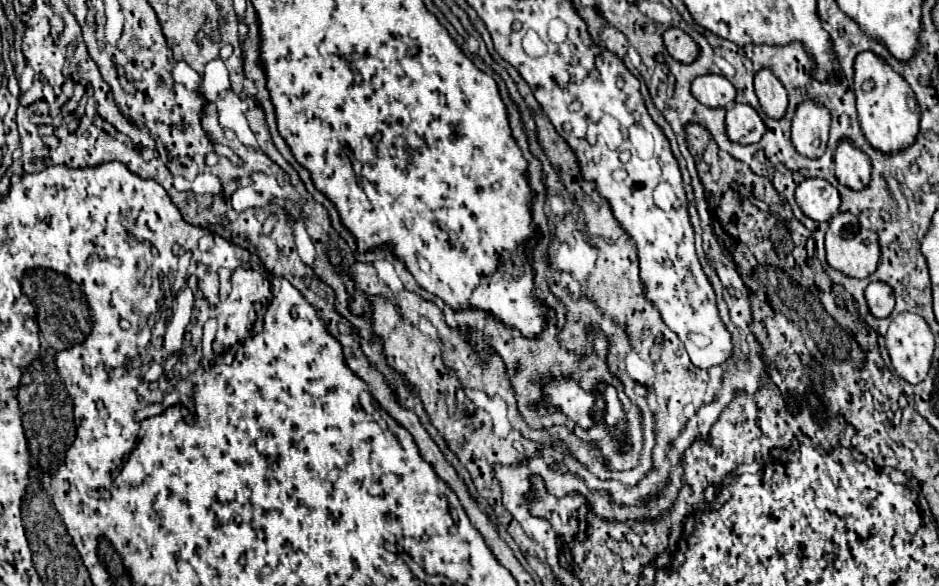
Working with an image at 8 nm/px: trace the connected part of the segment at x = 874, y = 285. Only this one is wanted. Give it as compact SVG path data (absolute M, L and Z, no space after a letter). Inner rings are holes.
M870 282L866 288L868 308L876 318L886 318L894 310L894 290L886 282Z

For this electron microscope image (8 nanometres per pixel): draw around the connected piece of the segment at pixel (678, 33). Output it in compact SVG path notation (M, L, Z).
M668 28L664 32L664 44L670 56L682 64L692 64L700 56L700 46L680 28Z

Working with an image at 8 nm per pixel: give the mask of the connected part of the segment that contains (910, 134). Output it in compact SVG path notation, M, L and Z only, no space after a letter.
M872 50L860 52L854 60L854 92L862 132L874 148L888 154L914 142L920 120L916 96L912 94L912 88L902 78L902 74L898 74L884 58Z

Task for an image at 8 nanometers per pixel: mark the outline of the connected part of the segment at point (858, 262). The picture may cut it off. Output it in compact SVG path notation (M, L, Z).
M838 212L830 220L830 228L826 232L826 260L832 268L852 276L852 278L868 278L876 272L880 264L880 242L878 234L870 228L862 228L860 220L850 212Z

